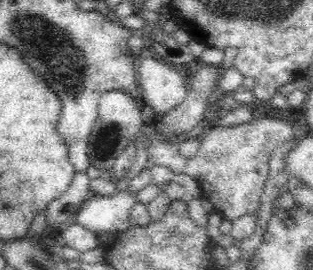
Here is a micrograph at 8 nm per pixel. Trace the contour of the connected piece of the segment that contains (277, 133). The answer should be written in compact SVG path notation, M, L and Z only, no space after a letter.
M263 117L259 120L252 120L249 123L241 124L235 127L220 127L215 122L209 125L201 136L199 153L195 158L170 158L168 168L176 174L188 174L194 176L202 194L208 198L217 212L223 219L235 221L242 215L250 215L256 219L260 211L261 196L264 192L264 184L268 180L268 166L271 160L271 155L276 148L279 148L284 143L296 140L294 136L294 126L276 118Z

